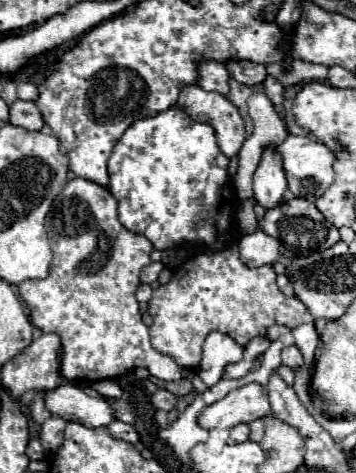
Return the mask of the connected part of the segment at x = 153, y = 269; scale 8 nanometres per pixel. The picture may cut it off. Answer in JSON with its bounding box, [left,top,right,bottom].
[140,262,164,284]

